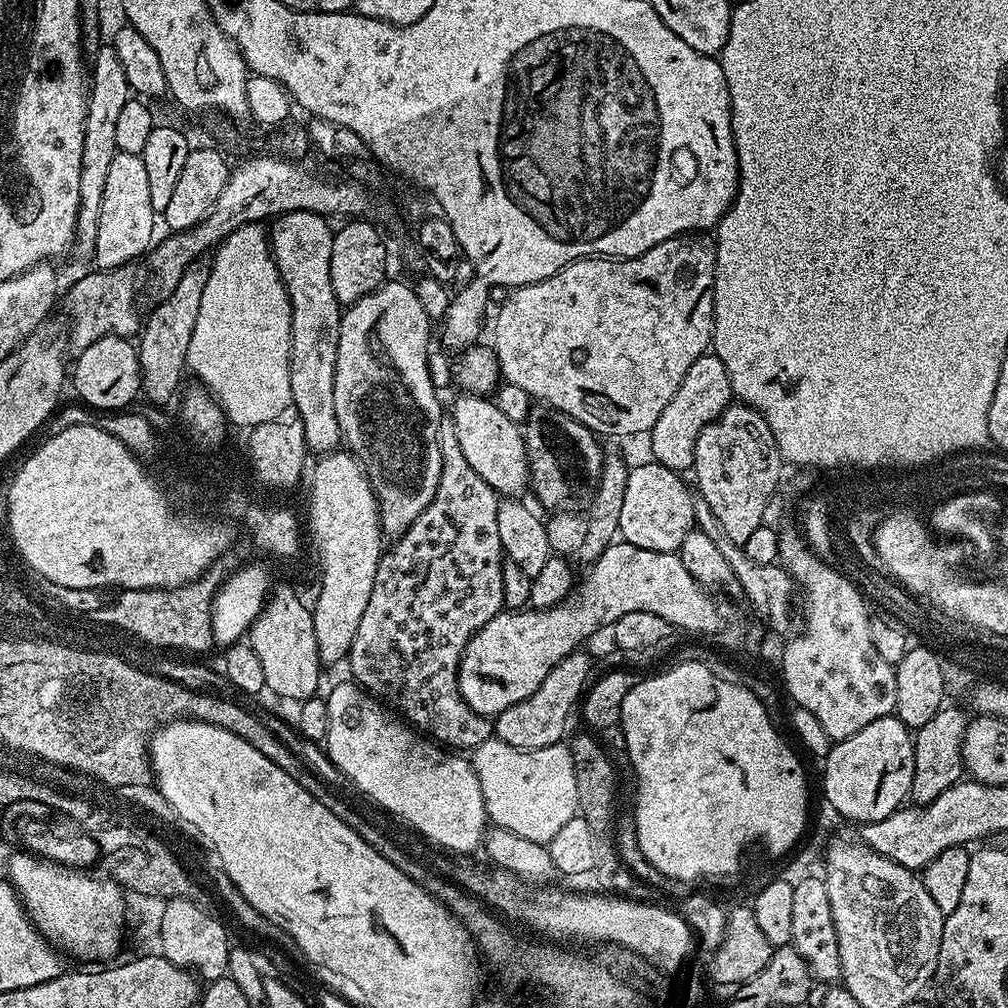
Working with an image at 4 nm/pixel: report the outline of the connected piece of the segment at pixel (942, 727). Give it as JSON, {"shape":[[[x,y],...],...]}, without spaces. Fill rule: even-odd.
{"shape":[[[945,706],[926,722],[926,726],[915,729],[912,745],[914,746],[914,782],[910,800],[913,805],[923,806],[934,802],[938,794],[950,790],[950,786],[961,783],[965,775],[962,758],[962,742],[968,729],[969,713],[960,708]]]}

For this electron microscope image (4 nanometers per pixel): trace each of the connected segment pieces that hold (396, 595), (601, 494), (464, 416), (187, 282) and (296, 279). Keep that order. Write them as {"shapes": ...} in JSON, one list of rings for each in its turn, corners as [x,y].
{"shapes":[[[[436,504],[436,508],[426,506],[393,544],[396,545],[380,557],[370,602],[366,602],[358,634],[354,634],[352,649],[346,657],[352,667],[352,680],[436,744],[448,750],[475,750],[488,741],[494,728],[489,717],[470,710],[462,698],[456,675],[470,638],[504,608],[502,570],[506,557],[498,538],[498,522],[444,520],[444,504]]],[[[612,454],[605,455],[604,469],[600,472],[600,479],[595,485],[596,497],[592,500],[592,508],[585,512],[568,512],[569,510],[555,511],[552,517],[547,517],[548,537],[553,553],[564,557],[577,565],[591,566],[601,554],[607,550],[618,536],[620,511],[622,510],[622,494],[626,486],[629,465],[623,464],[618,457]]],[[[460,394],[452,408],[450,421],[457,434],[463,457],[493,490],[504,498],[523,497],[528,482],[528,456],[524,452],[521,425],[510,422],[491,399],[475,394]]],[[[201,258],[193,261],[185,272],[180,274],[180,281],[167,293],[168,296],[152,313],[147,313],[138,333],[138,351],[140,353],[140,387],[143,399],[152,404],[168,404],[177,399],[181,391],[180,379],[186,376],[190,338],[194,335],[194,326],[198,322],[198,309],[202,307],[202,290],[206,290],[206,282],[212,273],[212,260]]],[[[286,212],[275,221],[276,224],[270,228],[270,247],[272,250],[272,260],[280,271],[280,277],[284,283],[284,289],[290,302],[290,390],[292,391],[291,405],[297,408],[297,412],[305,426],[305,442],[307,451],[314,454],[327,454],[337,451],[341,447],[340,427],[338,418],[334,414],[334,366],[338,362],[338,330],[340,329],[340,318],[342,306],[334,294],[334,282],[330,282],[330,250],[334,250],[334,228],[325,217],[317,216],[315,212]]]]}

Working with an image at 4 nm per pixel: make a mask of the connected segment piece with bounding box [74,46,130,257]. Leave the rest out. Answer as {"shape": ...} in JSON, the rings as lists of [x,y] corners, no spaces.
{"shape":[[[110,46],[95,49],[96,61],[90,64],[90,107],[88,109],[88,125],[84,131],[84,145],[82,146],[82,182],[80,183],[80,223],[74,241],[74,252],[80,256],[91,257],[96,250],[98,238],[98,214],[102,214],[102,190],[106,186],[106,177],[110,166],[114,163],[118,142],[114,129],[118,123],[122,106],[130,99],[130,89],[126,82],[126,73],[122,70],[122,62],[118,62],[116,51]]]}

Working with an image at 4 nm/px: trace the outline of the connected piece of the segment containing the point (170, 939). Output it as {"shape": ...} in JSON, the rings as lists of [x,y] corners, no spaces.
{"shape":[[[172,898],[167,901],[160,928],[164,957],[179,968],[186,968],[201,981],[211,982],[228,970],[228,932],[207,912],[195,904],[195,899]]]}

